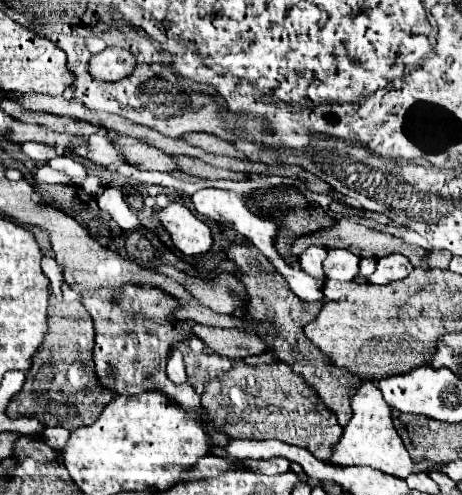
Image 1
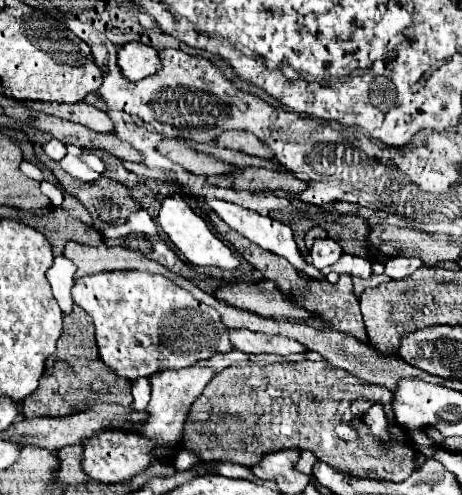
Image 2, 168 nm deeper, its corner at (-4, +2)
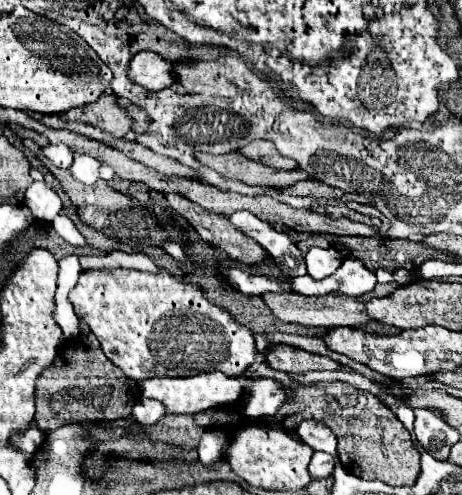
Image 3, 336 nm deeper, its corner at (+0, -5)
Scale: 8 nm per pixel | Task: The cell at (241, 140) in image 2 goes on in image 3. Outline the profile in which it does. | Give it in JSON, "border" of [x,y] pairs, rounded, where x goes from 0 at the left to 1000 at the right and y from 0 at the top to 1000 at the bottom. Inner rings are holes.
{"border":[[[556,283],[556,287],[539,287],[530,299],[522,299],[522,311],[543,319],[543,323],[556,323],[556,327],[569,327],[578,335],[591,335],[591,339],[608,339],[608,343],[639,343],[643,339],[643,327],[621,319],[621,315],[608,315],[604,303],[595,299],[591,287],[582,283]]]}

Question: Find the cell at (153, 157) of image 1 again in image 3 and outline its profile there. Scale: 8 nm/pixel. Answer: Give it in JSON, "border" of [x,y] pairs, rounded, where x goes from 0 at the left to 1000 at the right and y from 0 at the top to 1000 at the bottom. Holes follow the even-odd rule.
{"border":[[[517,307],[504,311],[474,311],[474,315],[452,315],[452,311],[435,311],[426,315],[439,323],[439,331],[448,331],[452,339],[470,343],[483,356],[504,356],[517,360],[535,372],[565,372],[565,376],[595,376],[595,380],[621,380],[634,376],[652,364],[673,364],[673,356],[656,343],[600,343],[561,327],[548,327],[539,319],[530,319]]]}

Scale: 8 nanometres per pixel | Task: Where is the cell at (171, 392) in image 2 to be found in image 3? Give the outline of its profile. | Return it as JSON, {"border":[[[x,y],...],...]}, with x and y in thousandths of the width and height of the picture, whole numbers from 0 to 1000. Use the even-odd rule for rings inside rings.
{"border":[[[444,752],[444,756],[426,756],[426,760],[405,760],[405,764],[348,760],[348,764],[310,768],[305,772],[305,796],[314,804],[335,804],[335,808],[353,812],[366,832],[422,836],[422,832],[448,828],[452,820],[487,820],[487,816],[513,812],[526,796],[526,776],[522,776],[522,764],[504,768],[478,752]]]}

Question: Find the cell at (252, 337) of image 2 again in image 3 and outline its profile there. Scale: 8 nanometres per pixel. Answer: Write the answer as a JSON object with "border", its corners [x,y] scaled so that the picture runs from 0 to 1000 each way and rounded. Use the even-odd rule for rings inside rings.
{"border":[[[621,695],[587,699],[578,731],[591,747],[639,752],[639,756],[665,756],[673,747],[734,747],[738,743],[734,731],[725,731],[708,719],[669,715],[652,703],[634,703],[634,699],[621,699]]]}

